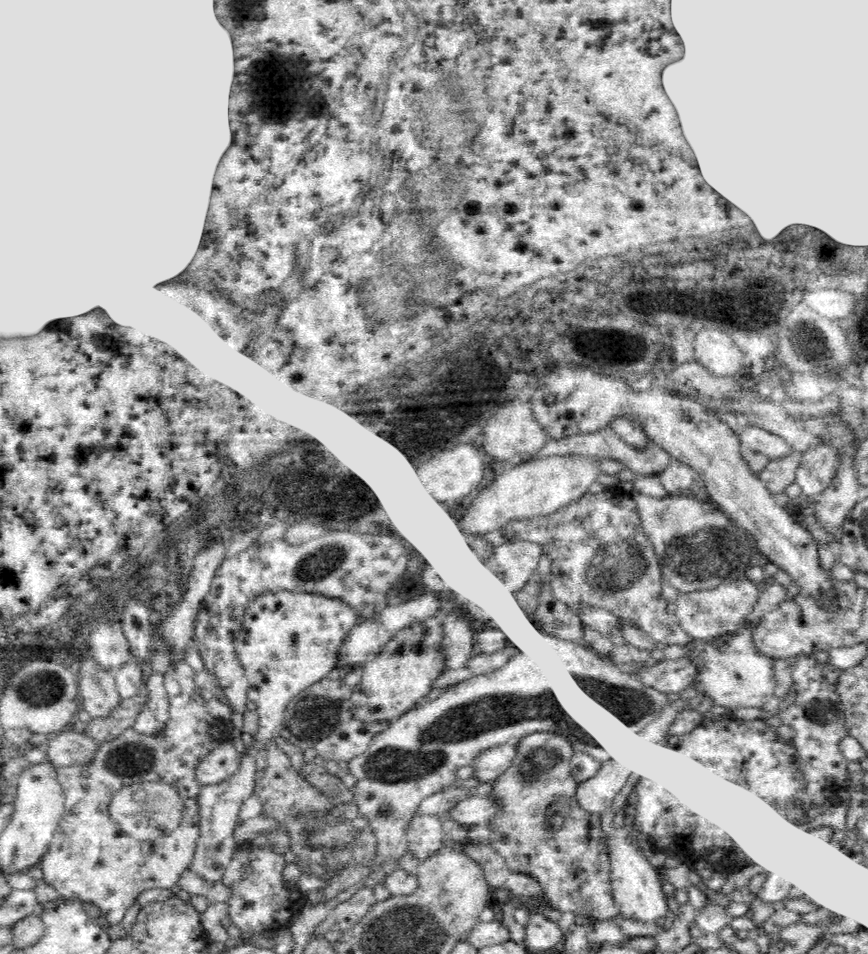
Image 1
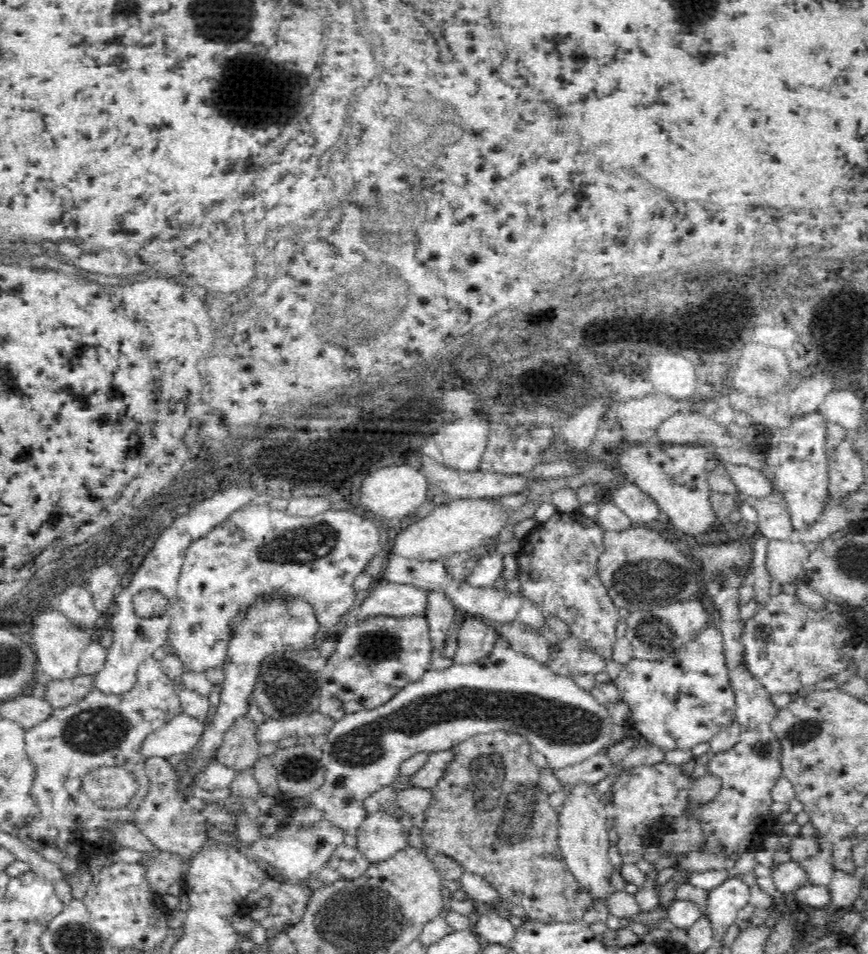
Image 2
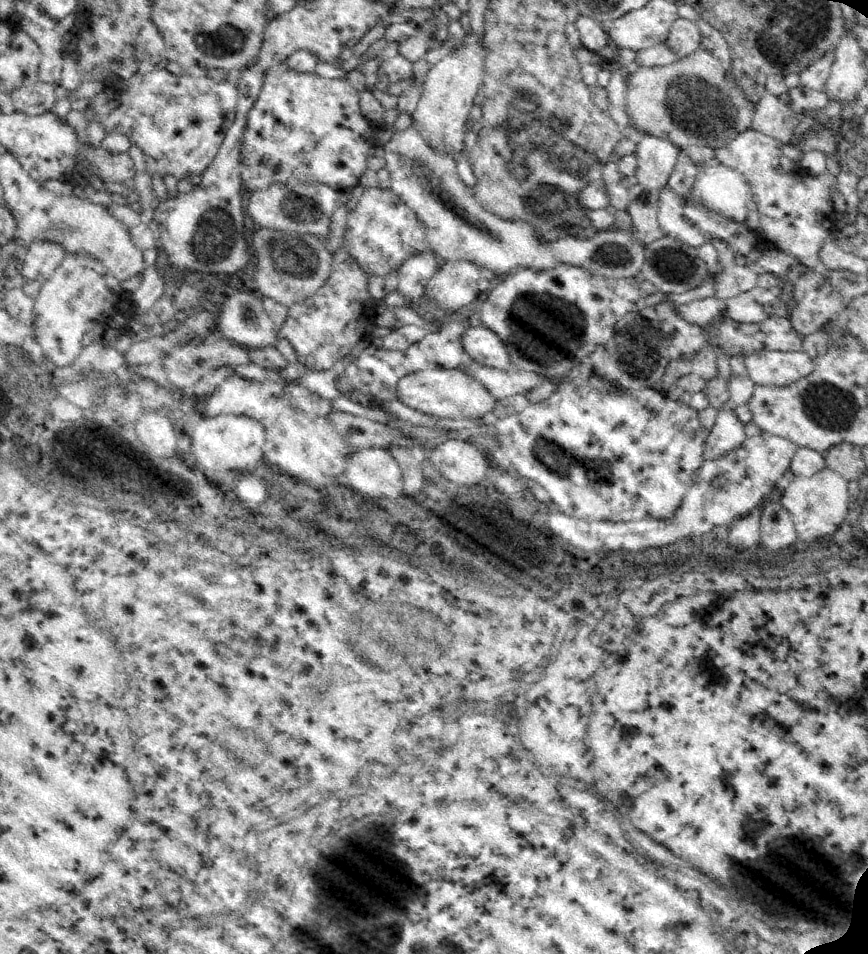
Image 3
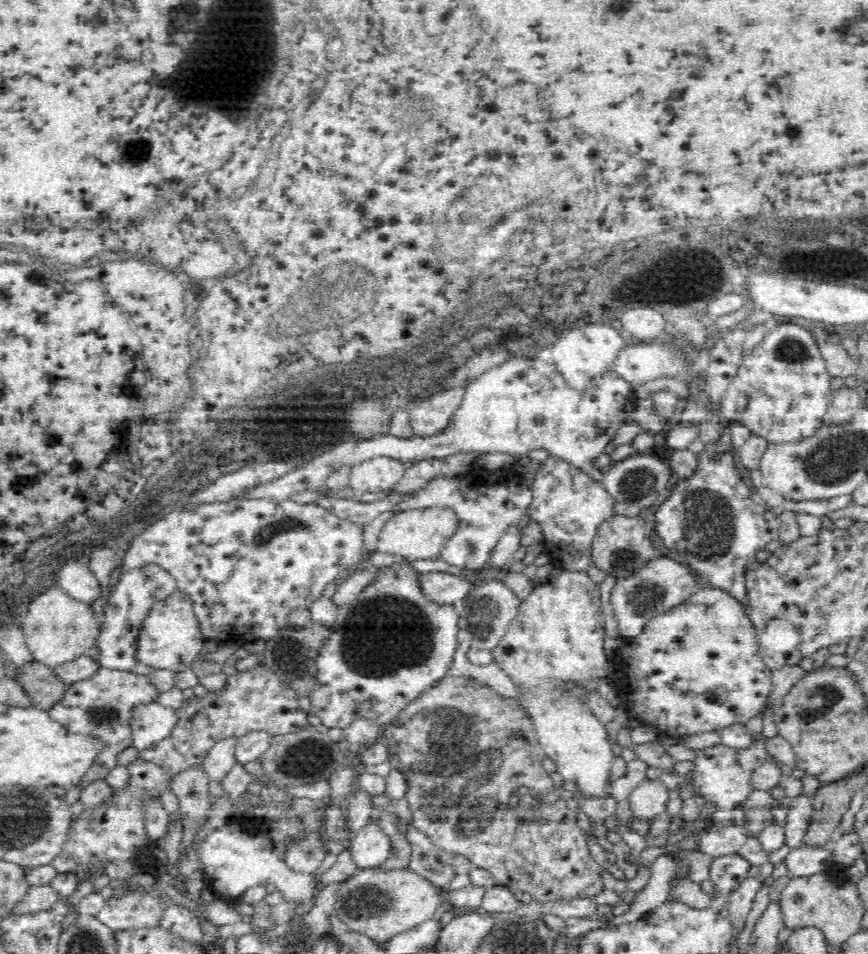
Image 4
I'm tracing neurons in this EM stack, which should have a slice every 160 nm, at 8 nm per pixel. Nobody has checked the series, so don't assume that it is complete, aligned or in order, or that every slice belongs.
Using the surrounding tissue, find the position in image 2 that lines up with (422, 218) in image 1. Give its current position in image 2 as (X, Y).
(387, 230)

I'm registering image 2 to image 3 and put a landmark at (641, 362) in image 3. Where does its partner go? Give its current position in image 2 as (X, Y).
(280, 677)

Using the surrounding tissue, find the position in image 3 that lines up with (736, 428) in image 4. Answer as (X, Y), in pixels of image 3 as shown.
(139, 301)

